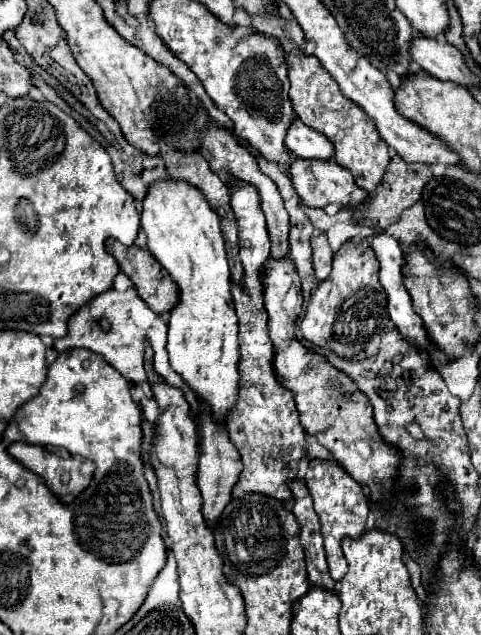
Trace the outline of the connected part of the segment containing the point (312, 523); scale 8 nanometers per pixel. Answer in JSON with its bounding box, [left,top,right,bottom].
[290,480,336,592]

